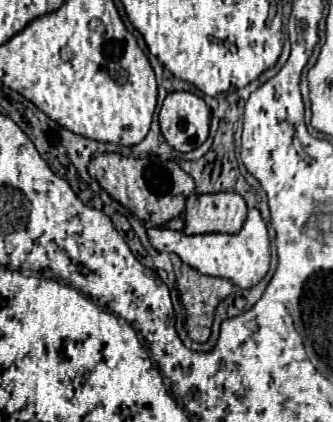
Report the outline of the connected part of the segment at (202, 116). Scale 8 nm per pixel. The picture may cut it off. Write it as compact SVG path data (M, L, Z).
M173 91L159 111L159 125L165 141L177 151L197 149L209 135L211 111L205 101L189 91Z

